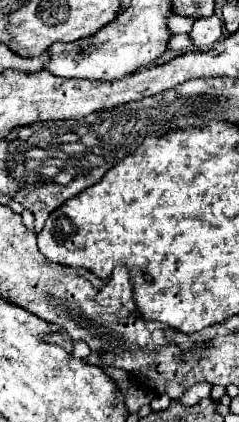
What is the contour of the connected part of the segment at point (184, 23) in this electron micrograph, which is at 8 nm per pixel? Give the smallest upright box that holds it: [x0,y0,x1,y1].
[170,16,196,34]

